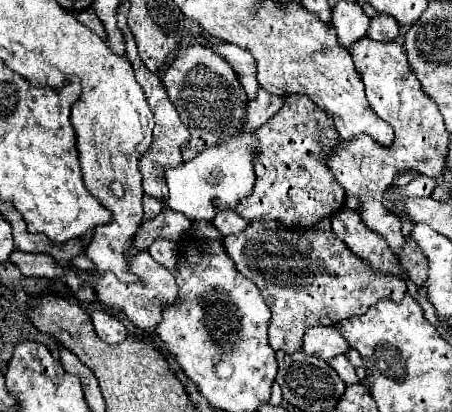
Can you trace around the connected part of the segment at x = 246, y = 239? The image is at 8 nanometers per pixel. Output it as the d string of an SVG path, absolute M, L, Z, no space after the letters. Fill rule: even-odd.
M330 217L320 220L310 230L290 230L280 222L250 222L244 232L230 234L224 238L224 248L234 260L236 268L250 278L262 292L266 304L272 310L268 340L274 350L284 350L288 354L300 350L302 336L310 326L318 324L340 324L346 318L362 316L370 306L388 298L392 302L400 302L406 294L406 282L396 276L380 276L370 270L342 240L338 240L332 231Z

